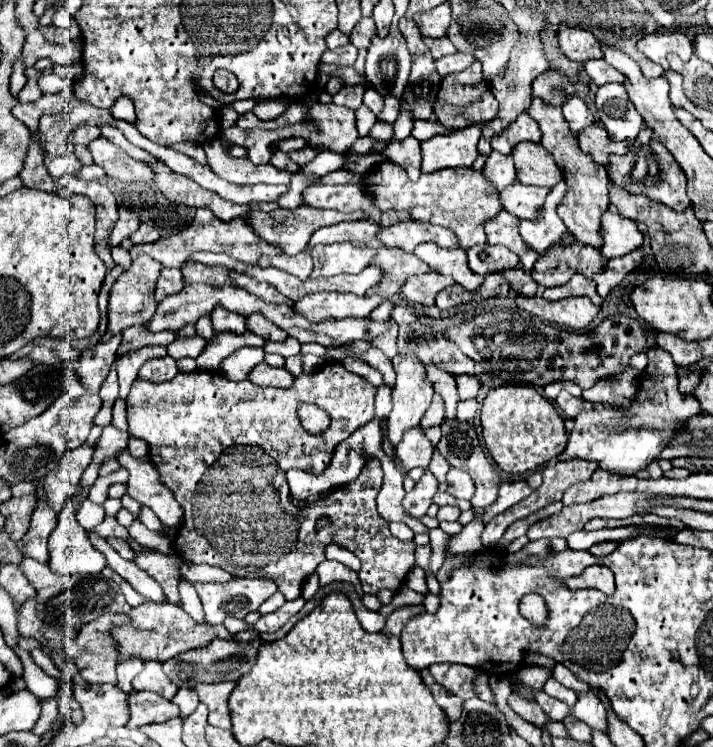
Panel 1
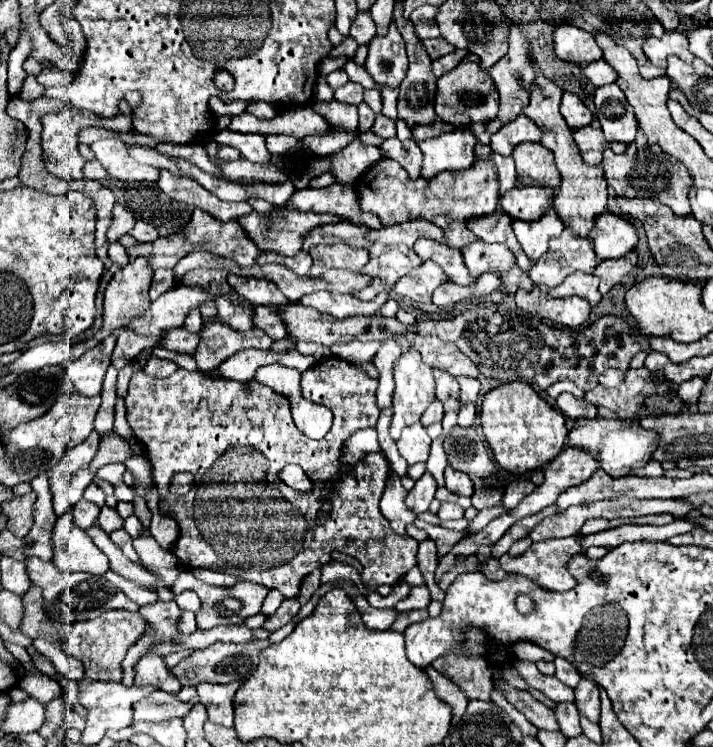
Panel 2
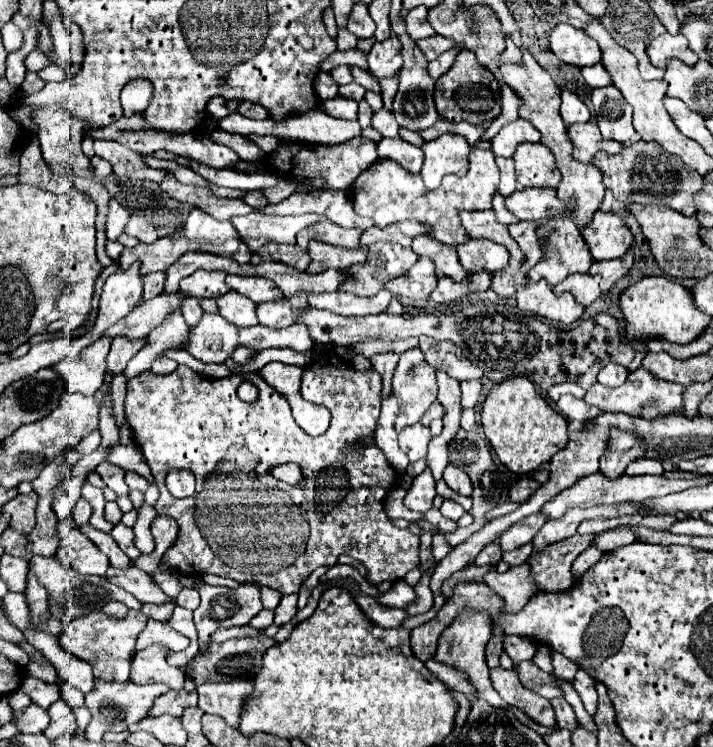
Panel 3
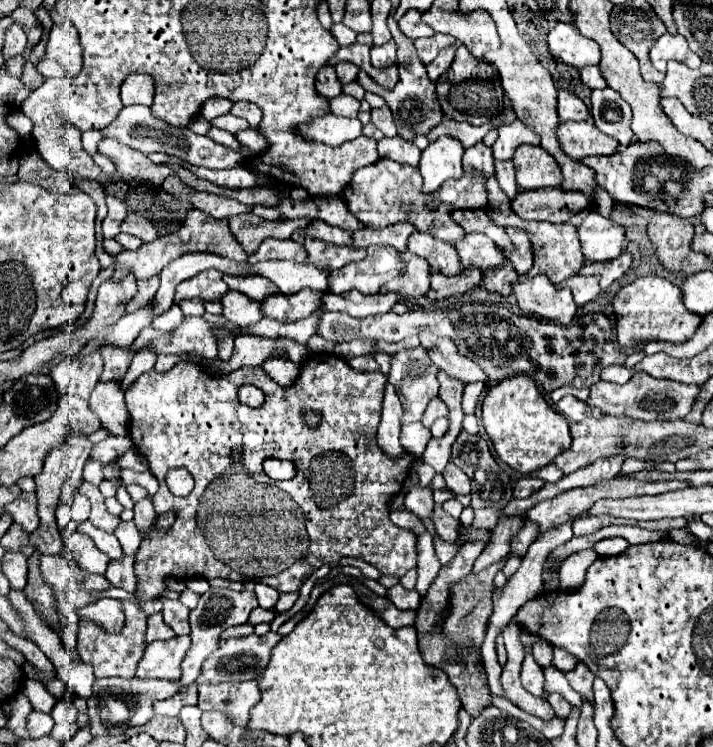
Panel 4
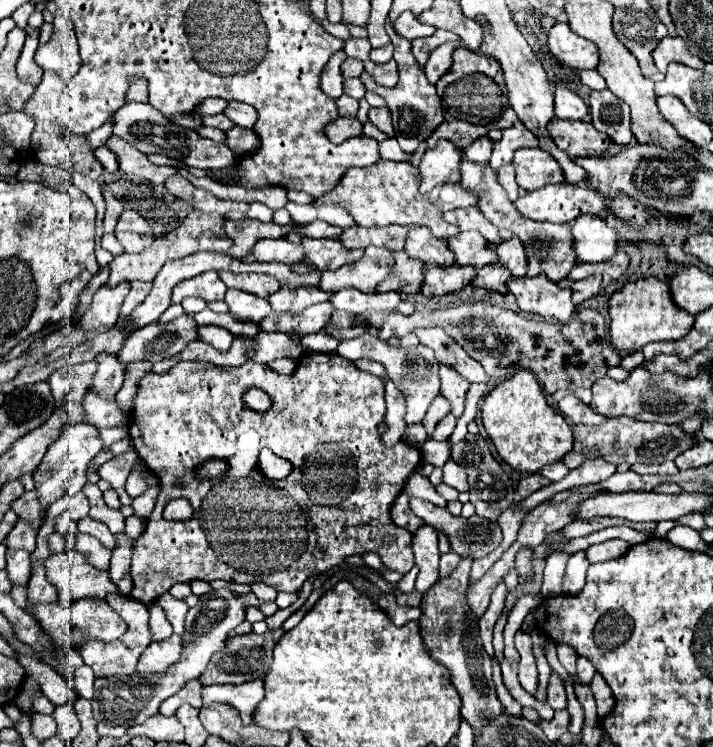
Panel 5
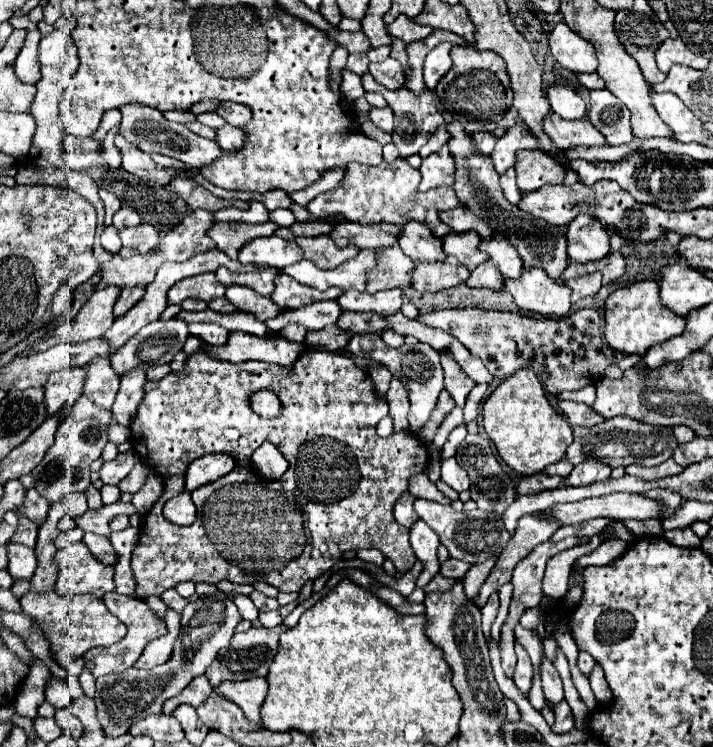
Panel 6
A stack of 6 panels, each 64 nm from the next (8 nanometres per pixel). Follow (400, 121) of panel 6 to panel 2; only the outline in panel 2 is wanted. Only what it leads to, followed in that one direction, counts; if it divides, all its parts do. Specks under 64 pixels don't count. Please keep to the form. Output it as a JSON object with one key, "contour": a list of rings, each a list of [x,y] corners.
{"contour":[[[400,12],[394,14],[394,22],[406,42],[406,52],[410,54],[410,68],[406,72],[406,78],[400,84],[400,96],[398,96],[398,120],[404,120],[410,128],[414,128],[416,124],[432,124],[436,120],[436,112],[434,112],[434,96],[436,96],[436,76],[430,72],[430,58],[426,56],[426,50],[422,48],[420,40],[414,36],[414,26],[410,24],[410,20],[402,18]]]}

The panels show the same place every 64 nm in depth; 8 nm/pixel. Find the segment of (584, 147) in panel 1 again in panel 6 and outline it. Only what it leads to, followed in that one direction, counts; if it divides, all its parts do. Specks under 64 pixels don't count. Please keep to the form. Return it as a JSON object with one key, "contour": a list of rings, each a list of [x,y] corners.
{"contour":[[[548,112],[544,118],[544,132],[556,144],[556,148],[570,148],[570,146],[602,146],[602,134],[588,122],[588,120],[562,120],[558,114]]]}

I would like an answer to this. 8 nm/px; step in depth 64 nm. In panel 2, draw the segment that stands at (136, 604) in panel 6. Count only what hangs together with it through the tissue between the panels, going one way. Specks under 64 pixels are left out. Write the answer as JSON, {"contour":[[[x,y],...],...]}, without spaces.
{"contour":[[[108,610],[100,614],[94,620],[84,620],[84,622],[74,622],[70,626],[70,634],[66,642],[62,644],[64,652],[70,656],[76,656],[78,660],[84,662],[86,676],[90,680],[104,680],[104,682],[122,682],[124,678],[124,668],[122,660],[128,652],[128,648],[142,636],[146,630],[146,620],[138,612],[128,612],[128,610]]]}

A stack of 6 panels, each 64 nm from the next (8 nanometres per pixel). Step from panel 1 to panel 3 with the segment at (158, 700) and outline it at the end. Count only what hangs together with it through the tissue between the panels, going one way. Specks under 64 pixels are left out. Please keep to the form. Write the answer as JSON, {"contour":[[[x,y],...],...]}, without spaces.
{"contour":[[[170,690],[166,696],[158,696],[154,700],[148,716],[162,716],[162,714],[182,716],[184,708],[196,706],[196,702],[198,702],[196,690],[192,690],[192,692],[186,692],[186,690]]]}

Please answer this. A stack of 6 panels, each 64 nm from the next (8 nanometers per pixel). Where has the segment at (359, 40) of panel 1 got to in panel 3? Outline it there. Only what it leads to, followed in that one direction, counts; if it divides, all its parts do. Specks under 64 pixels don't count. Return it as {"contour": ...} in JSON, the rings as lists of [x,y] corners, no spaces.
{"contour":[[[356,2],[350,16],[348,16],[348,24],[346,28],[356,34],[358,38],[368,38],[374,36],[374,20],[368,14],[368,6],[362,2]]]}

